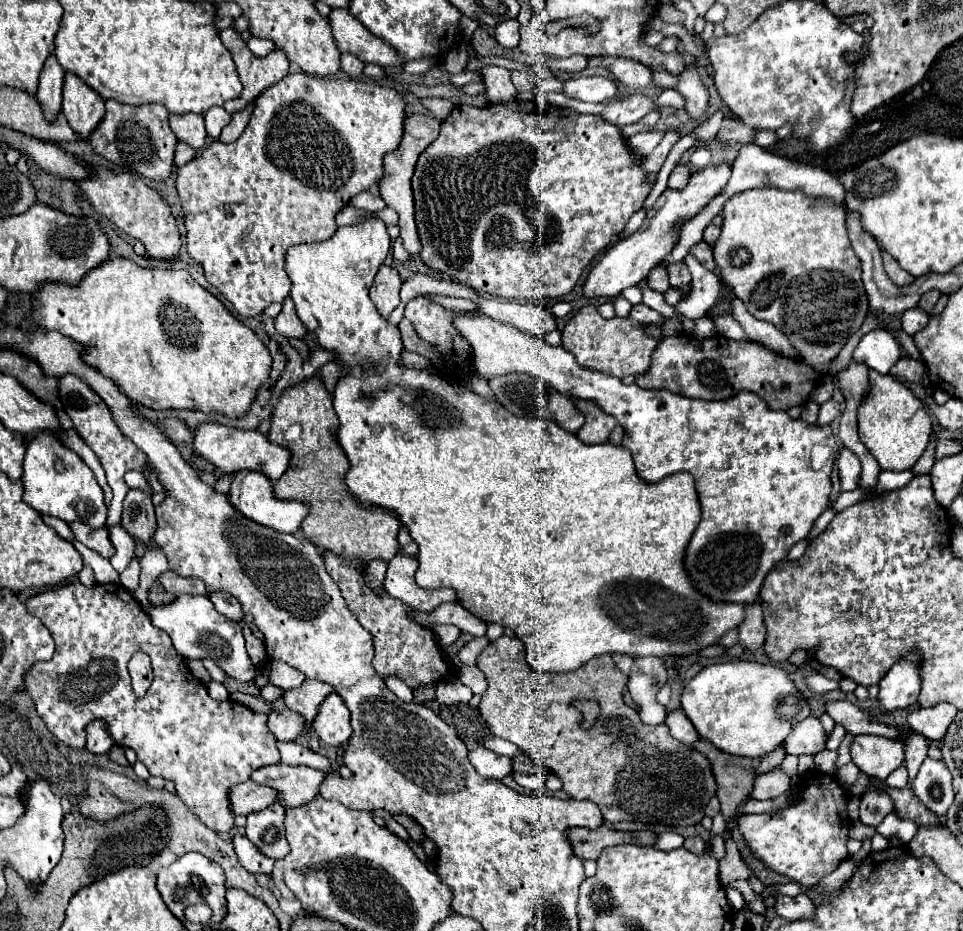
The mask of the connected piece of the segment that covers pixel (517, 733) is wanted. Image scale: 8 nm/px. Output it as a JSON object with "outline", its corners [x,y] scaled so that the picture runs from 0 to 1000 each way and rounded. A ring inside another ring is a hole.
{"outline":[[[519,683],[517,687],[513,687],[513,690],[509,690],[509,692],[505,694],[505,698],[496,705],[494,715],[505,724],[505,730],[507,730],[507,741],[503,743],[501,771],[503,771],[503,776],[509,780],[511,788],[513,788],[513,791],[519,791],[519,793],[523,793],[523,795],[530,795],[530,797],[536,799],[544,810],[548,810],[552,816],[563,818],[565,823],[569,823],[575,831],[579,831],[579,834],[584,836],[586,849],[588,849],[594,857],[619,861],[619,864],[623,866],[623,870],[625,870],[629,883],[654,881],[654,883],[692,885],[692,887],[706,887],[706,889],[727,885],[727,881],[731,879],[731,868],[733,868],[733,864],[735,864],[737,857],[744,853],[744,838],[741,838],[741,834],[739,834],[739,825],[737,825],[733,812],[727,810],[727,808],[723,808],[721,803],[708,799],[706,795],[698,793],[692,778],[685,778],[685,780],[677,782],[677,780],[671,780],[671,778],[665,773],[663,765],[660,765],[658,760],[654,760],[654,758],[646,752],[646,743],[648,743],[648,737],[650,737],[652,726],[640,718],[640,713],[636,711],[633,702],[623,702],[623,705],[615,707],[611,713],[606,713],[606,715],[602,715],[600,720],[596,720],[596,722],[557,722],[557,720],[546,711],[546,707],[544,707],[544,692],[542,692],[538,685]],[[598,752],[621,752],[621,756],[623,756],[623,760],[625,760],[625,767],[623,767],[621,776],[619,776],[615,782],[604,782],[604,765],[602,765],[598,758],[594,758]]]}

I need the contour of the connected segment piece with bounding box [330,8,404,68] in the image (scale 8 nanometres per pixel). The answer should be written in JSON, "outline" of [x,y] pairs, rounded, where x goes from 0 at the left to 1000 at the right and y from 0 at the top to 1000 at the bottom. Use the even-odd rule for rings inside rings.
{"outline":[[[359,9],[345,11],[343,15],[345,34],[353,56],[363,56],[372,60],[376,67],[388,67],[399,73],[417,71],[420,64],[411,52],[403,45],[390,41],[384,32],[380,32]]]}

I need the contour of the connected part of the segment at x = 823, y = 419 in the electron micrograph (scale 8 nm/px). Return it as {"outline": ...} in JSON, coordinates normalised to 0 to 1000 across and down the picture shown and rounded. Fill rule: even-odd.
{"outline":[[[860,430],[852,436],[852,447],[849,447],[849,455],[852,458],[860,458],[868,451],[868,447],[872,445],[872,434],[868,430]]]}

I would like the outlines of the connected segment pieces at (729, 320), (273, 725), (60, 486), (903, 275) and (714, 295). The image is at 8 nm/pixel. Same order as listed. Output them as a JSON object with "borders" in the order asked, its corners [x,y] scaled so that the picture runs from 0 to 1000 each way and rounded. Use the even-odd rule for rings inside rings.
{"borders":[[[[746,339],[746,342],[739,342],[741,348],[744,348],[744,354],[758,363],[758,365],[777,365],[775,357],[771,354],[771,350],[760,342],[760,339]]],[[[293,760],[293,763],[282,763],[278,767],[278,784],[287,791],[287,795],[291,797],[301,797],[307,795],[314,786],[316,786],[316,776],[312,773],[312,769],[307,769],[307,765]]],[[[39,466],[25,492],[25,539],[33,544],[42,552],[58,554],[66,561],[87,561],[96,567],[110,565],[110,541],[106,533],[106,524],[102,522],[96,505],[87,498],[87,494],[73,481],[69,481],[62,473],[50,466]]],[[[916,271],[916,277],[918,277],[918,290],[922,294],[922,299],[930,305],[930,307],[945,307],[949,303],[949,296],[945,296],[943,292],[939,292],[920,271]]],[[[719,273],[710,277],[710,284],[714,286],[719,294],[719,316],[704,324],[704,337],[712,342],[729,342],[741,327],[748,322],[748,299],[741,292],[735,292]]]]}

